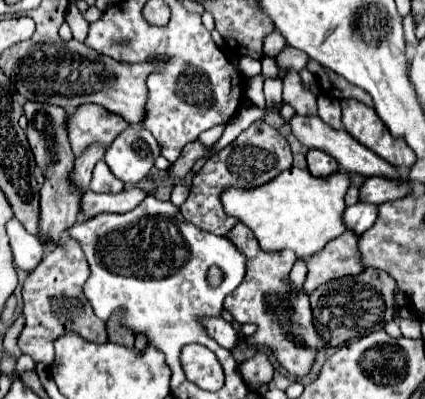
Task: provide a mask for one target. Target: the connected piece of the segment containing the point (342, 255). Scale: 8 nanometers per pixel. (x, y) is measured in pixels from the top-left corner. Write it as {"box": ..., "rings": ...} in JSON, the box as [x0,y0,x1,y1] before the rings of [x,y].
{"box":[304,232,366,294],"rings":[[[344,232],[326,244],[326,248],[312,256],[308,262],[308,278],[304,282],[304,292],[312,294],[320,284],[342,276],[358,276],[366,266],[358,256],[358,234]]]}

